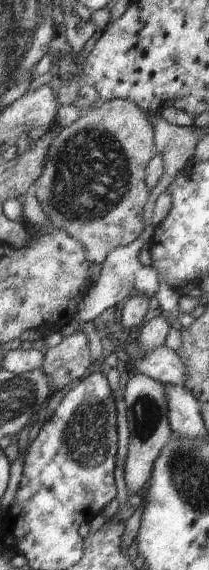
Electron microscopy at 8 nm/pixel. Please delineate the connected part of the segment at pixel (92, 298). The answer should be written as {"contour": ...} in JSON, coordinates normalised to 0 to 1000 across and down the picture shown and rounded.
{"contour":[[[727,393],[708,395],[684,400],[679,411],[651,423],[517,442],[483,461],[478,481],[469,481],[459,495],[426,505],[416,516],[383,526],[378,537],[359,542],[354,560],[383,561],[383,565],[445,565],[445,560],[483,547],[555,537],[593,523],[641,518],[684,518],[718,523],[751,512],[756,489],[746,477],[722,468],[670,463],[656,453],[670,435],[708,430],[737,404]]]}

